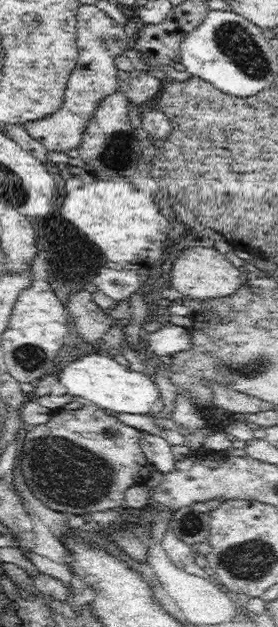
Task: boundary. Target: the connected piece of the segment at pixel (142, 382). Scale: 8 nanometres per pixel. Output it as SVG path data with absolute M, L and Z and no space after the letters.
M99 350L69 362L57 374L67 393L89 399L99 408L109 408L116 413L155 414L160 404L159 387L149 375L121 365Z

